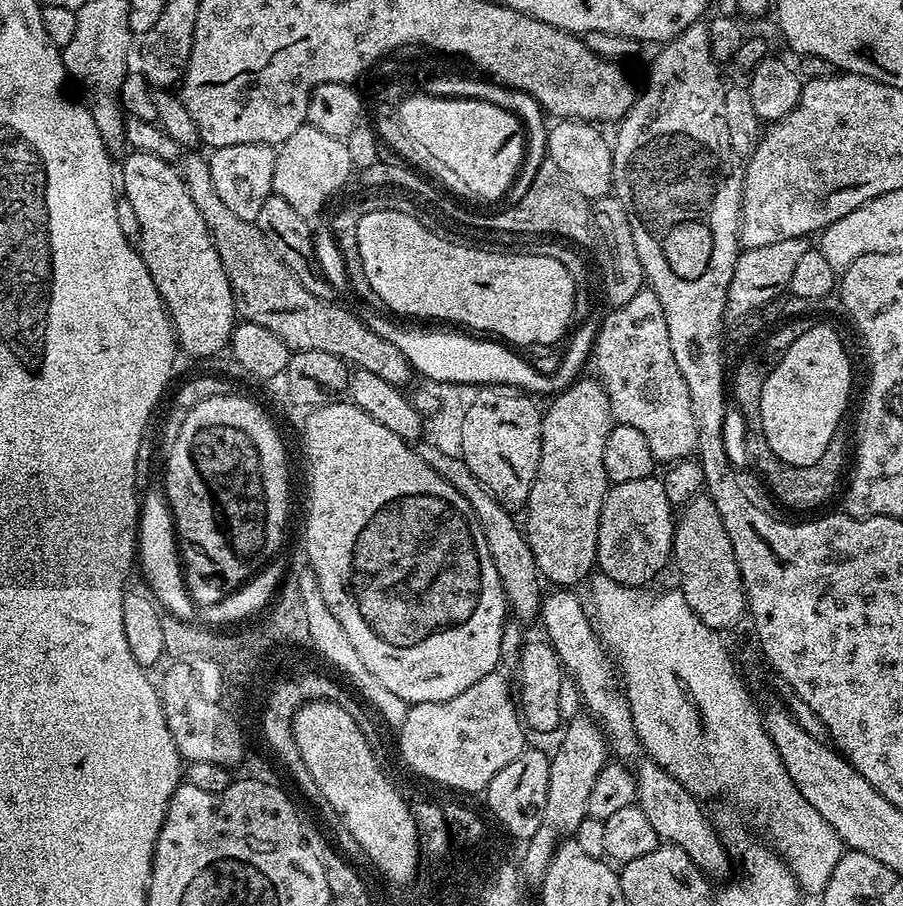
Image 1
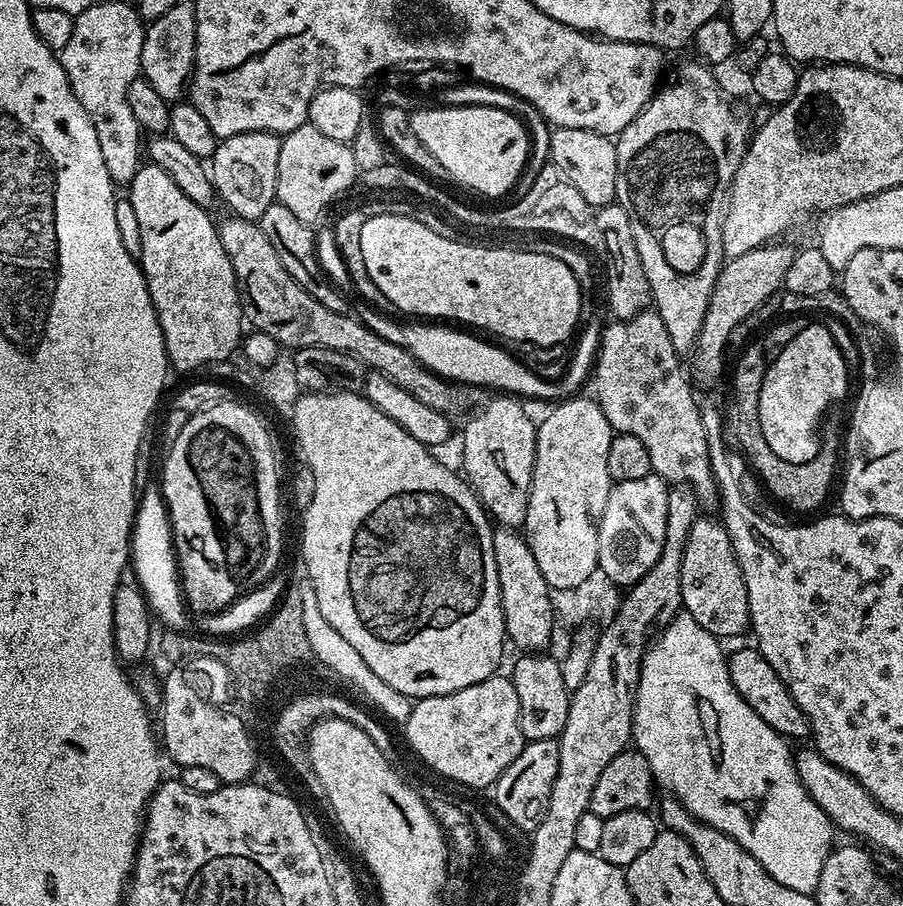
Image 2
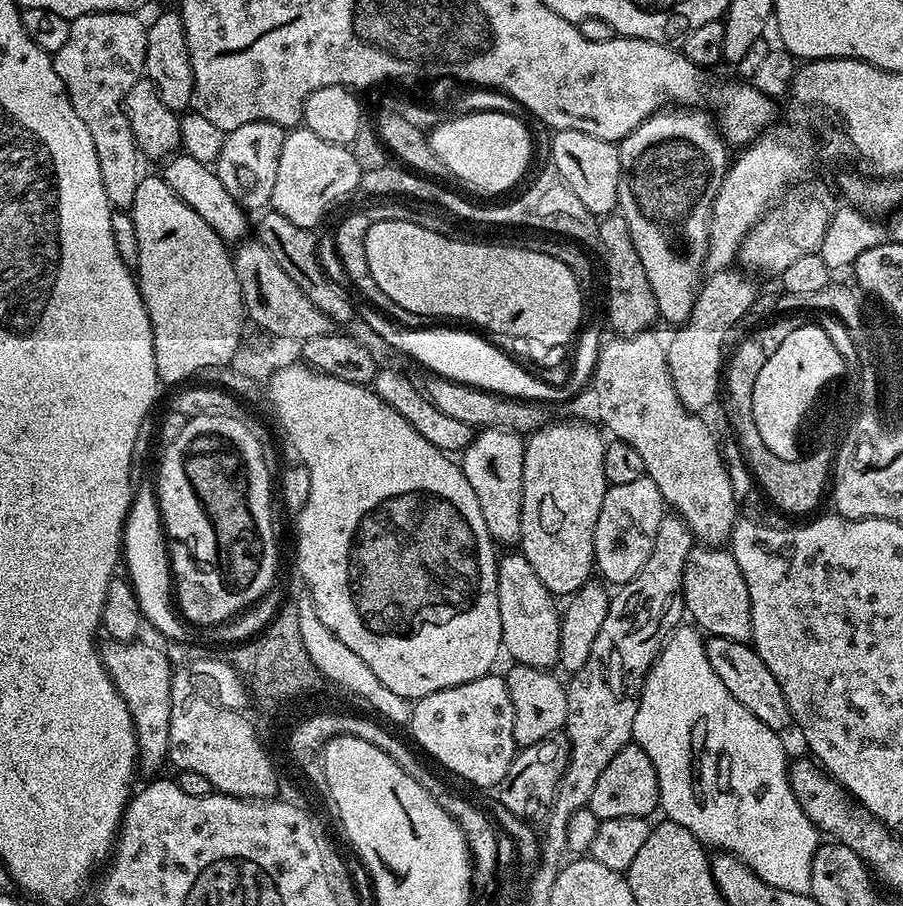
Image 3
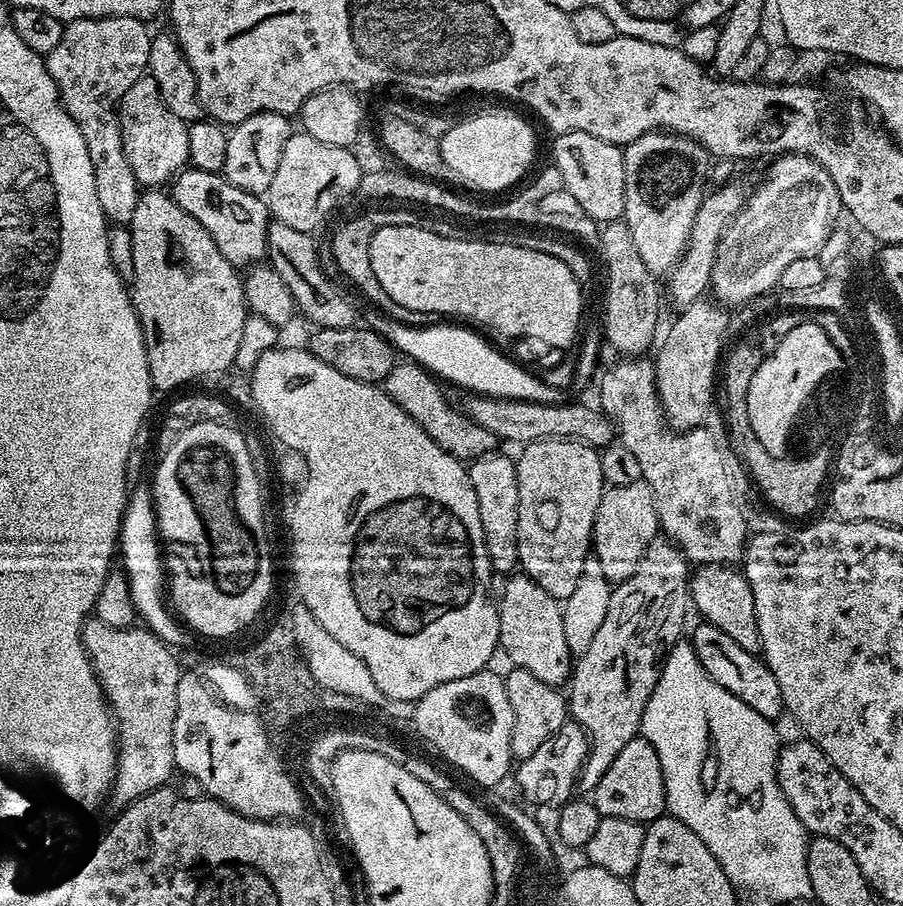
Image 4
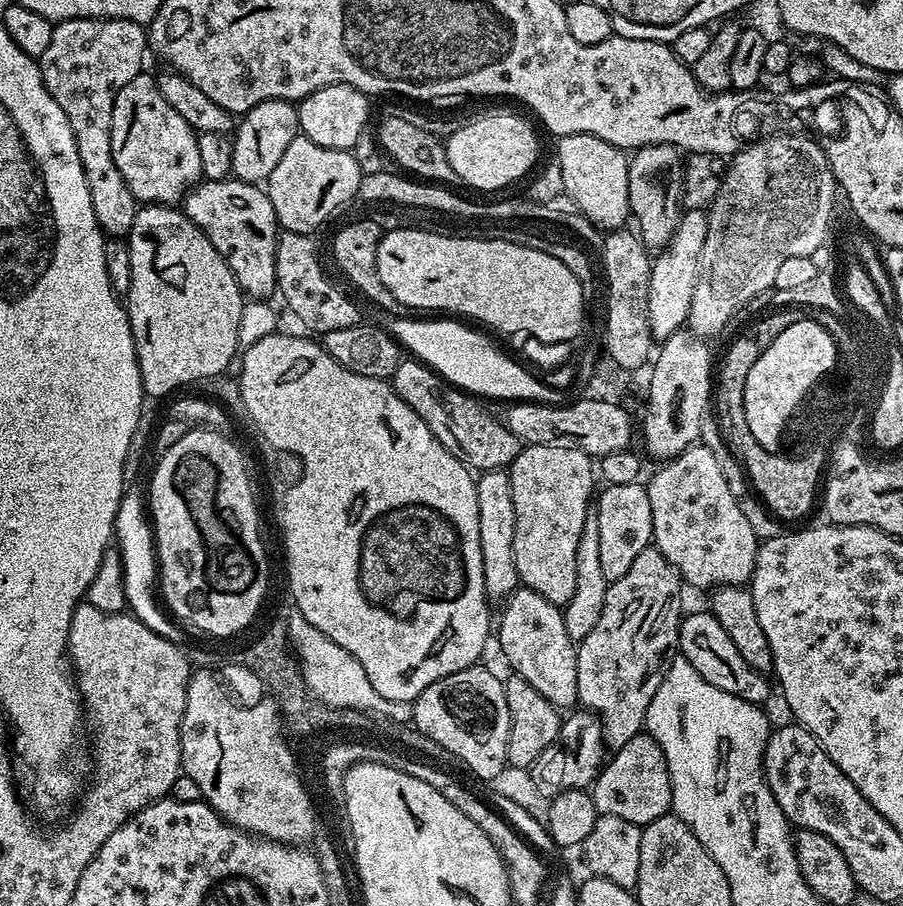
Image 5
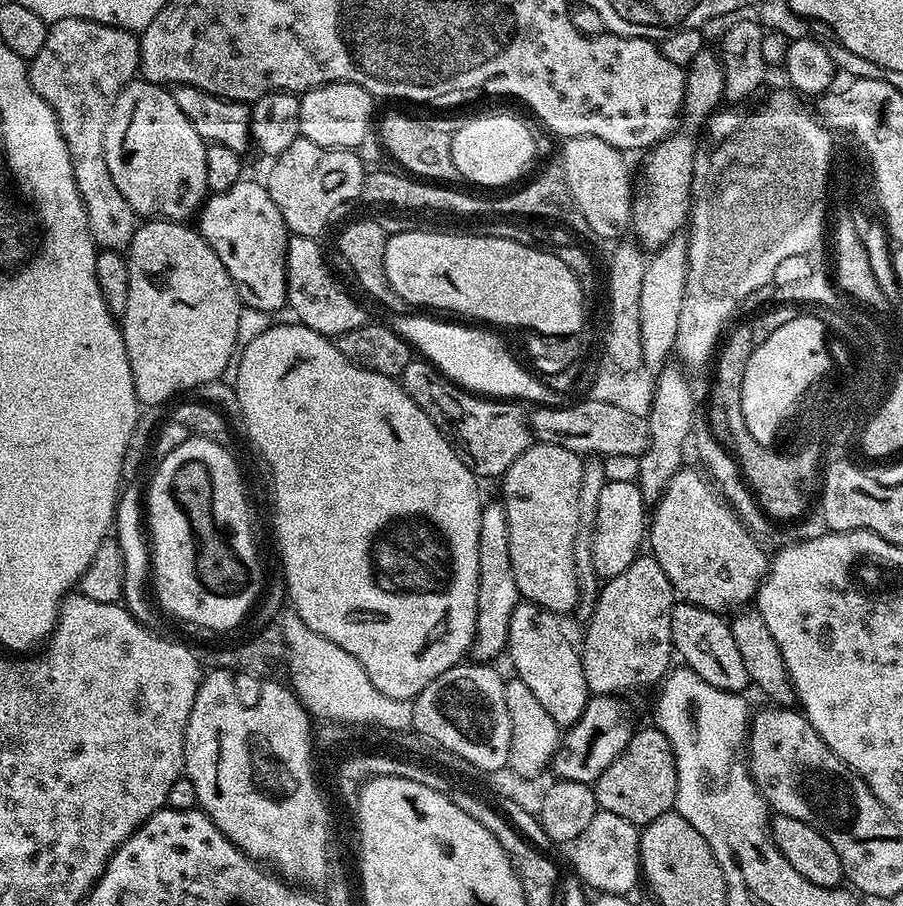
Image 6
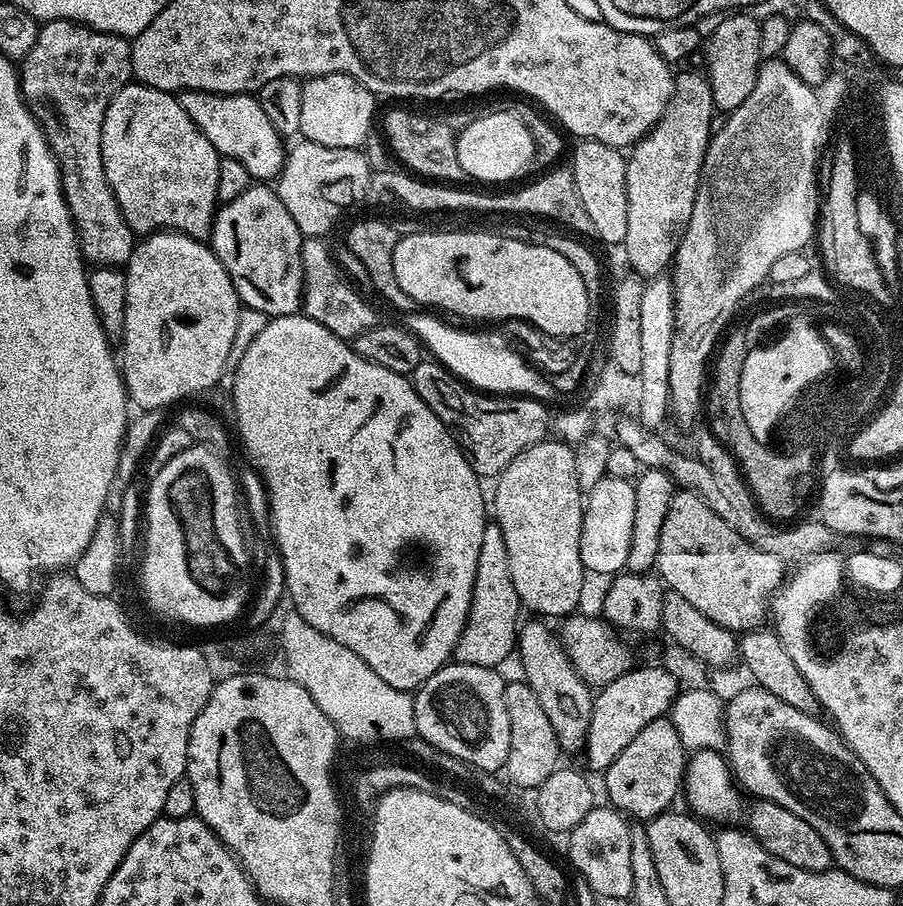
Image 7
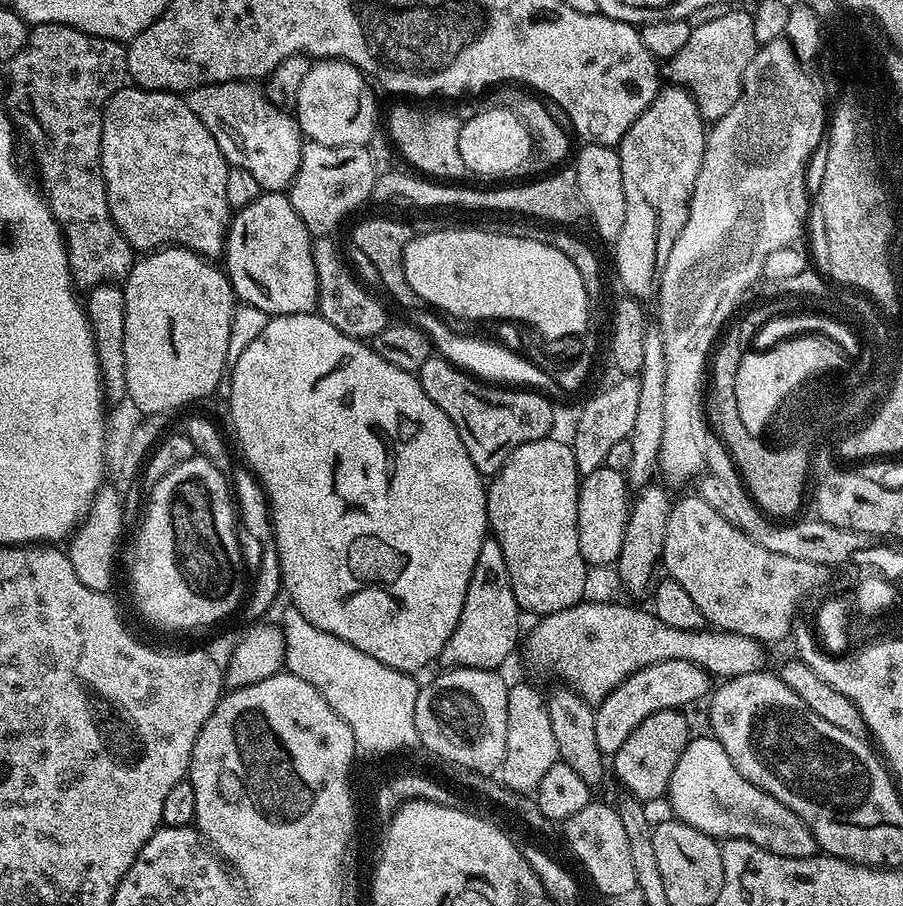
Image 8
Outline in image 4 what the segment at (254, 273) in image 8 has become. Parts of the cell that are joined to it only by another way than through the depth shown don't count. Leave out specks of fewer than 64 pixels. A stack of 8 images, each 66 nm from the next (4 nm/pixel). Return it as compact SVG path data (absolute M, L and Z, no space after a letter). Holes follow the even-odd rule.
M188 166L171 181L170 195L175 204L182 206L182 210L186 210L186 214L190 214L190 218L198 221L206 234L214 238L214 246L222 250L222 258L236 269L259 265L265 259L270 213L267 203L257 193L234 186L223 175Z

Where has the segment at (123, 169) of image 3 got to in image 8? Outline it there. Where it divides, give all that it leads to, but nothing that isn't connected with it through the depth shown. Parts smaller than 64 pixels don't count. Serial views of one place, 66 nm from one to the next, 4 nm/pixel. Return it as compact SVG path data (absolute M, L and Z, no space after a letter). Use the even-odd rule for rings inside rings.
M37 24L29 31L28 41L21 46L18 54L7 61L6 68L8 117L12 120L13 129L32 143L32 156L40 171L39 187L64 235L73 285L80 290L89 290L99 284L123 281L132 269L134 249L112 221L100 165L100 143L104 108L113 94L126 84L128 53L125 45L118 40L86 34L65 24Z

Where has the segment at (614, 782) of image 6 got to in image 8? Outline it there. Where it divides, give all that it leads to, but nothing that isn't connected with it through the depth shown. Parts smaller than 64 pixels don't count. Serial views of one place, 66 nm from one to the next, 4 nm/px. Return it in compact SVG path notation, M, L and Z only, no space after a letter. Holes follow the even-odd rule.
M674 708L655 712L636 727L634 734L630 734L626 742L622 742L615 754L614 763L616 776L620 779L619 787L623 791L645 802L656 800L659 796L661 799L667 793L674 766L678 766L678 758L690 739L688 720L684 714L683 711Z

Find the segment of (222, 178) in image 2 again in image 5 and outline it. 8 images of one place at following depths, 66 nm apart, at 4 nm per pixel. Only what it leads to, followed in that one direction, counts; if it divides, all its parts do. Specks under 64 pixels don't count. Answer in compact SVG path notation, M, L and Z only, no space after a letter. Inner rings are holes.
M267 100L258 102L249 112L243 113L244 120L235 125L232 145L234 146L234 162L232 176L237 180L245 180L247 184L259 185L267 181L268 175L278 166L286 146L301 135L300 110L290 100Z

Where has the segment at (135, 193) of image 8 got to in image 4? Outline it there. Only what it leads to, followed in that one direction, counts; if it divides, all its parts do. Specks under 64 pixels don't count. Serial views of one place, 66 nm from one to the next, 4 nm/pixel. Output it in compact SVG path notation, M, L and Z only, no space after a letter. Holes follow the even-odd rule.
M143 75L122 94L119 106L120 133L126 158L134 170L134 178L142 186L164 186L175 180L189 163L190 138L188 124L174 118L158 94L158 82L150 75Z

